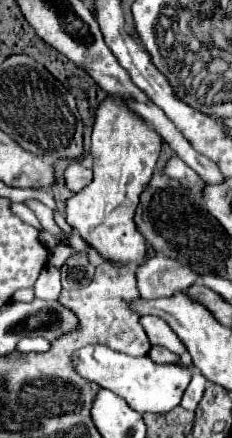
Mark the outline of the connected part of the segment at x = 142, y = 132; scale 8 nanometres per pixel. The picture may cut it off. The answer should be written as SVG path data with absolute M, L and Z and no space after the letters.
M107 98L99 106L91 136L93 180L65 202L65 218L101 258L121 264L143 262L145 238L137 230L133 216L139 196L153 176L159 152L161 136L155 134L155 130L125 104L117 104L115 100Z

